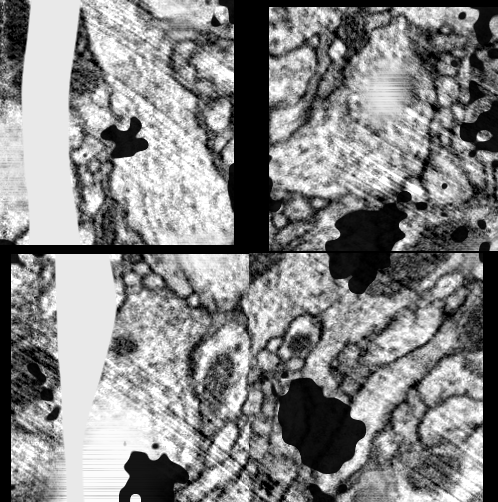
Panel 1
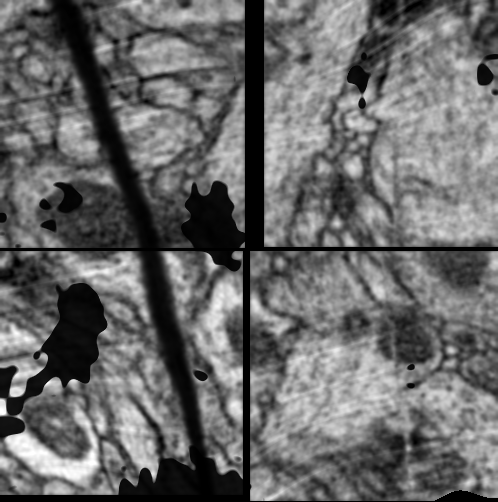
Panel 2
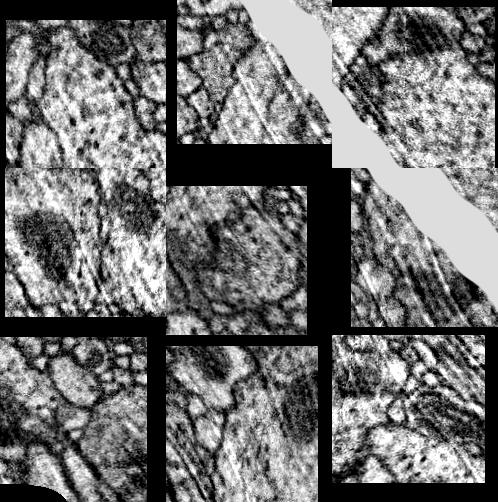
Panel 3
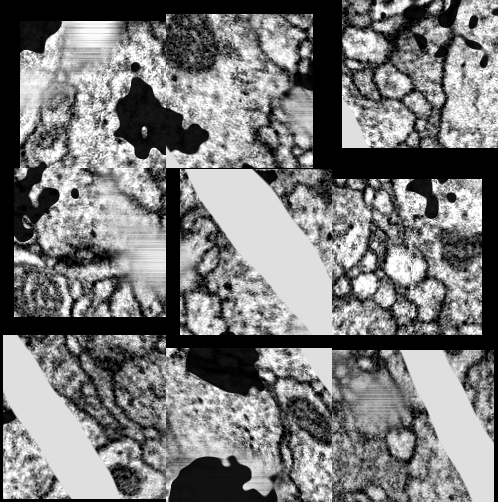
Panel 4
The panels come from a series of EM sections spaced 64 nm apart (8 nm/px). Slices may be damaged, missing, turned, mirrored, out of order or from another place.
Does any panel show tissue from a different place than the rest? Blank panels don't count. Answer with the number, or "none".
none

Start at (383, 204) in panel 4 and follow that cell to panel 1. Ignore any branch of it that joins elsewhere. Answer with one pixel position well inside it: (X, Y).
(93, 195)

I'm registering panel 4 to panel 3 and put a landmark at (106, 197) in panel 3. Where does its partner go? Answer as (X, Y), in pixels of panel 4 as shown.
(284, 411)

